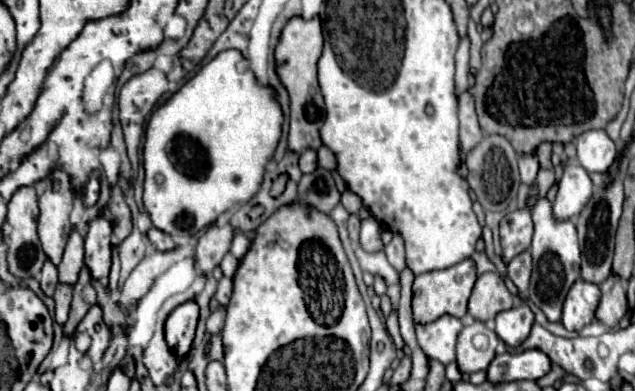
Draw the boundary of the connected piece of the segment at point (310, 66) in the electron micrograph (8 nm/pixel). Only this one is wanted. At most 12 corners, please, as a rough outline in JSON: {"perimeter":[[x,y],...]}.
{"perimeter":[[320,19],[288,21],[276,47],[292,151],[318,149]]}

